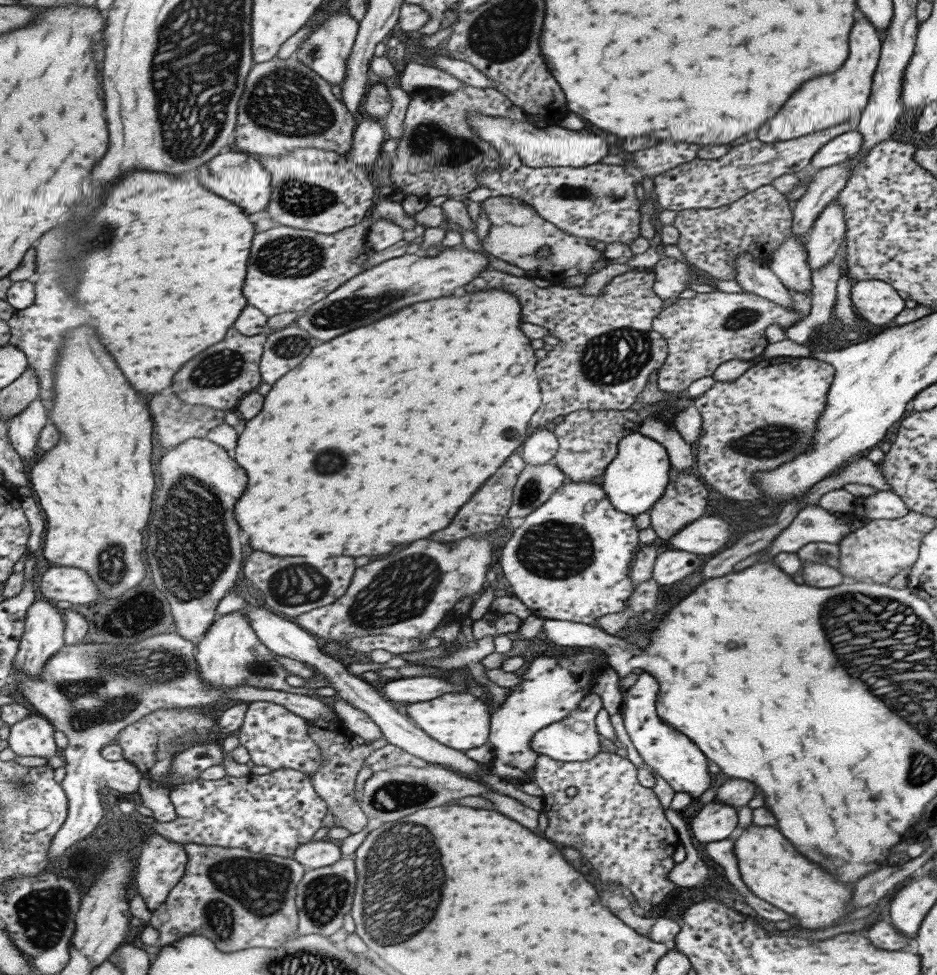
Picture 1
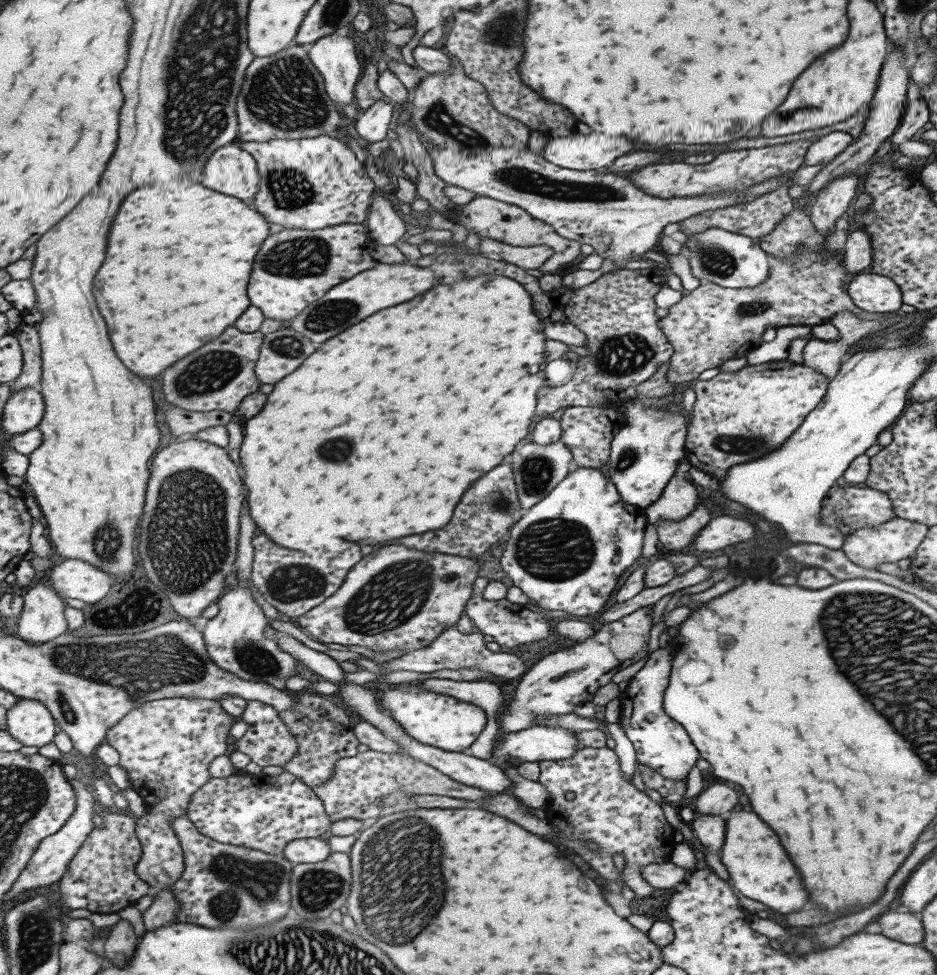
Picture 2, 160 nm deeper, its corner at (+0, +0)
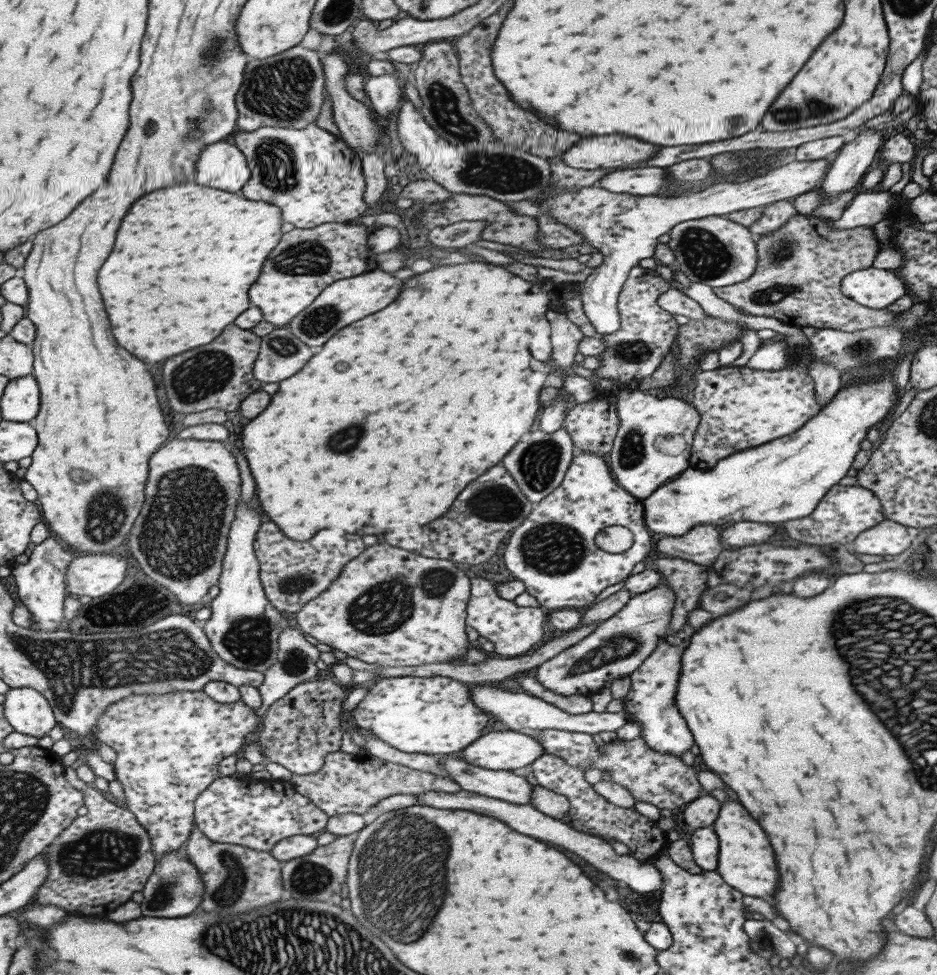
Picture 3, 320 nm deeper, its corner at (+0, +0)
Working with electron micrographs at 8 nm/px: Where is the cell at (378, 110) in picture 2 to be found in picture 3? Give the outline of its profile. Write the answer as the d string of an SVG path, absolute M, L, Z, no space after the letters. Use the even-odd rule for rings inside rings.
M387 73L371 76L365 80L365 93L367 94L367 104L373 110L373 117L383 118L391 114L399 106L402 98L397 74Z

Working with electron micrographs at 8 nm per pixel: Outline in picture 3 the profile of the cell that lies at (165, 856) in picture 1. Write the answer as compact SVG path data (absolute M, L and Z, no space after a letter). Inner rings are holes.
M202 690L198 691L173 691L165 694L130 694L122 699L116 700L114 703L108 704L105 711L101 716L97 718L95 723L95 736L101 743L106 744L109 748L112 748L116 752L115 760L112 767L114 770L114 779L121 784L123 789L123 798L125 808L132 812L137 819L137 822L146 830L149 835L152 851L155 861L166 852L179 850L182 848L184 842L187 840L189 833L194 827L194 800L196 796L203 792L216 778L220 777L218 771L218 764L222 758L235 754L241 746L243 746L243 740L247 734L255 732L257 724L261 718L255 716L255 711L251 707L248 707L241 699L232 703L223 704L211 700Z

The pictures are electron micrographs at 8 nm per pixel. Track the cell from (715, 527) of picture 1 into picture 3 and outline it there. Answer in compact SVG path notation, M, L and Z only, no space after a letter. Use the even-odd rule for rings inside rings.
M737 522L733 526L727 526L725 530L721 530L719 538L723 544L729 546L751 546L751 544L761 544L767 542L773 536L775 528L765 523L759 522Z

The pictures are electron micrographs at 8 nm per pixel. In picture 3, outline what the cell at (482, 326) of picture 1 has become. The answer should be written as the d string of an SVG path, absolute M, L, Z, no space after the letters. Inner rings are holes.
M470 260L455 266L437 266L407 278L399 290L399 296L391 304L363 320L357 320L355 324L349 324L347 328L341 328L293 378L278 382L279 388L271 396L269 406L241 430L241 448L255 480L259 506L288 539L309 540L317 530L329 530L335 536L349 534L359 536L361 540L363 534L381 534L401 526L409 528L427 524L439 518L451 506L461 488L465 488L487 468L495 466L511 451L519 438L534 427L542 409L537 396L546 374L531 370L529 360L551 361L550 324L545 320L549 302L547 291L534 283L525 282L519 276L513 276L511 272L499 268L499 265L491 266L491 263L483 262Z

